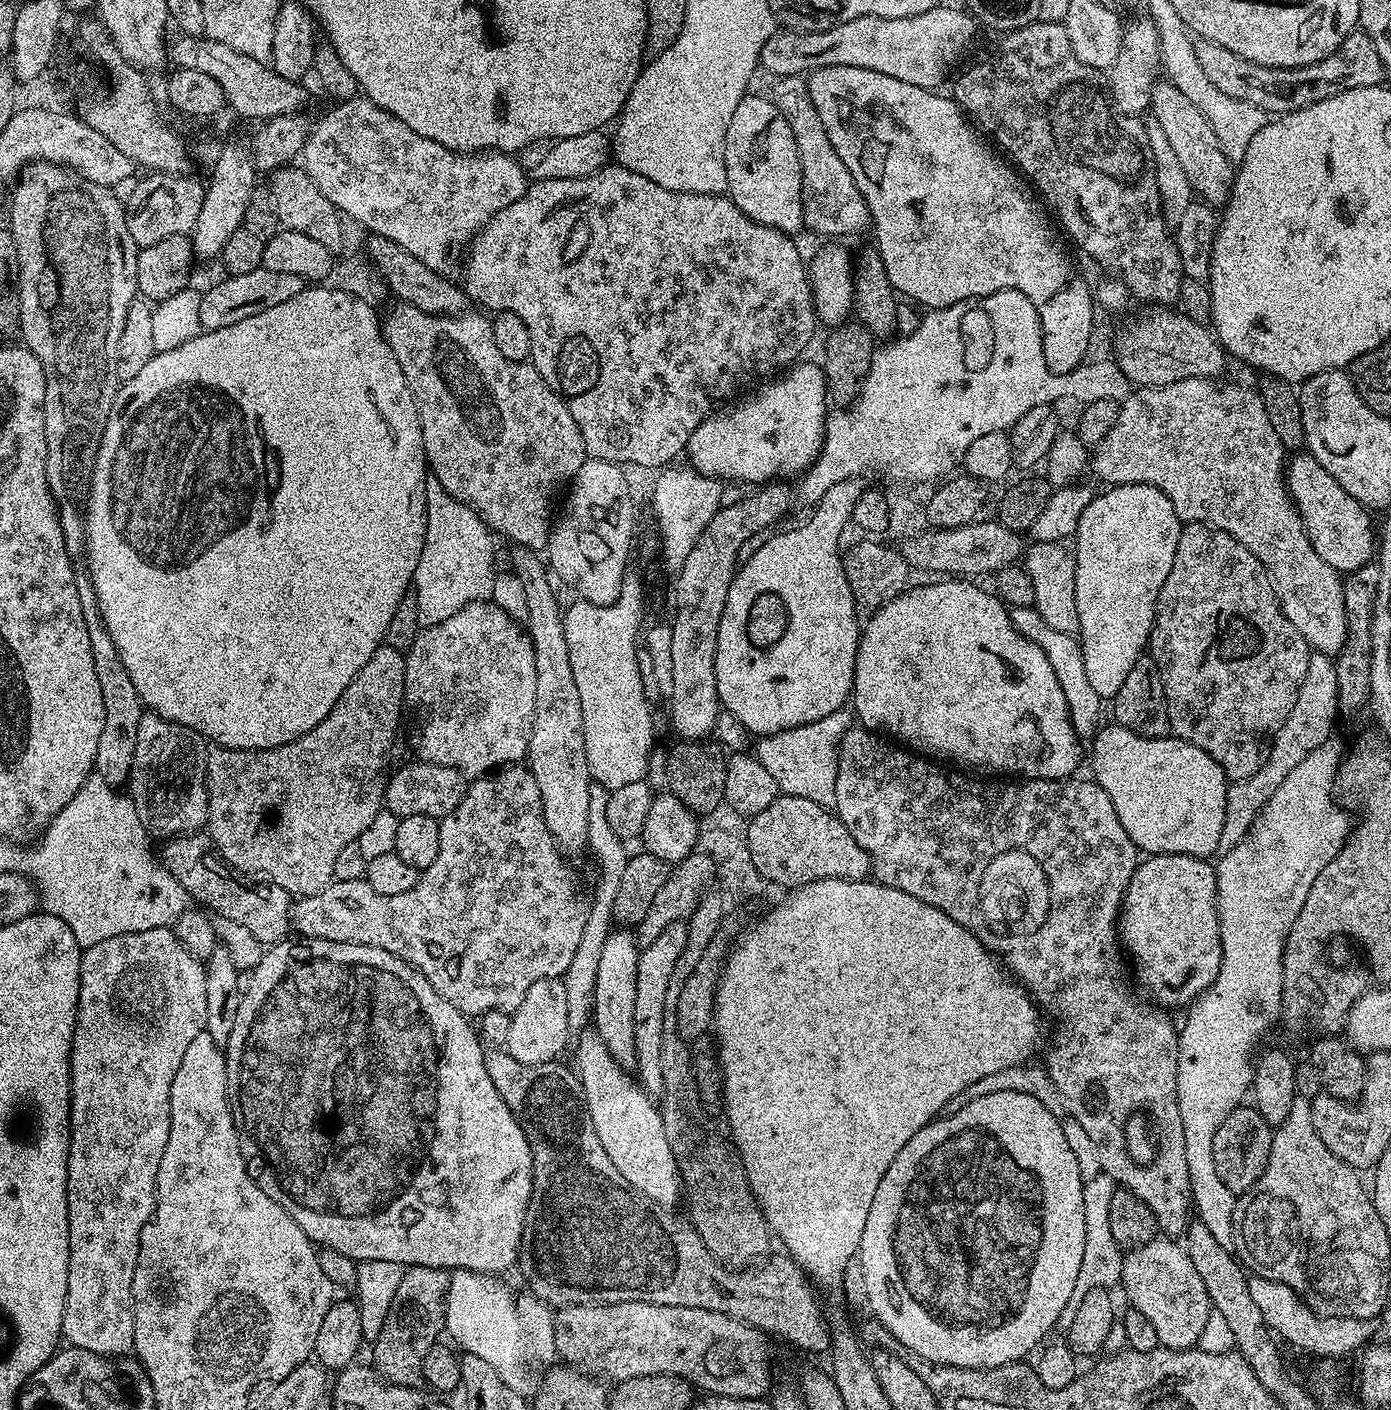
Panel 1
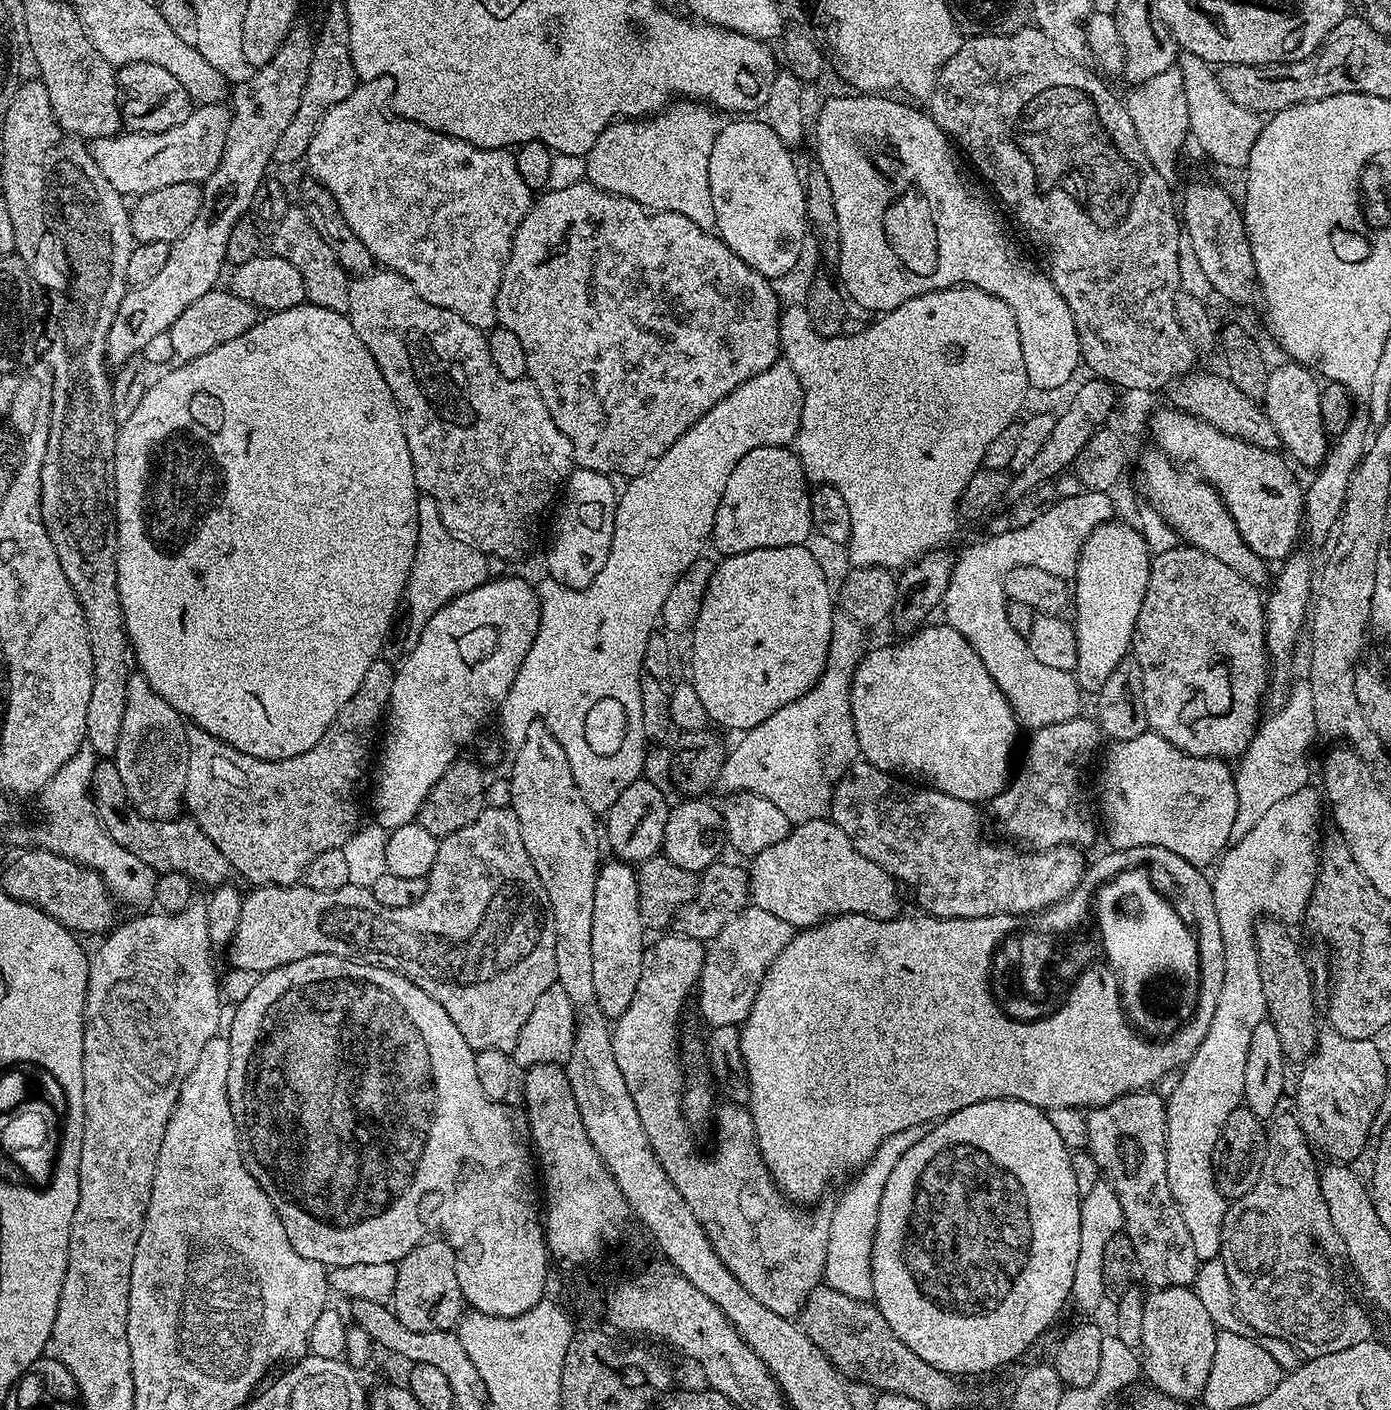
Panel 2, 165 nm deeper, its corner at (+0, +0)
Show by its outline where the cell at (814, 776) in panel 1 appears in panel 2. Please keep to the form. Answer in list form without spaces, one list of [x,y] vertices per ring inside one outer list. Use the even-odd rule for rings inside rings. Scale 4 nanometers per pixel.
[[[837,654],[834,662],[826,665],[810,691],[799,696],[794,702],[782,706],[782,710],[774,710],[774,714],[770,714],[766,722],[747,729],[725,755],[719,783],[725,784],[732,792],[753,792],[774,802],[774,806],[778,806],[778,810],[782,810],[782,814],[786,814],[792,822],[827,817],[836,783],[858,756],[852,751],[852,738],[856,731],[847,716],[848,677],[845,673],[845,662],[845,657]]]

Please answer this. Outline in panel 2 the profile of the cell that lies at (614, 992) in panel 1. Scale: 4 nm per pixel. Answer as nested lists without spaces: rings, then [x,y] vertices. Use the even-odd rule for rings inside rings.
[[[619,858],[609,861],[609,864],[601,863],[596,873],[594,900],[590,905],[590,950],[596,1002],[605,1017],[615,1018],[624,1013],[634,998],[640,964],[644,961],[646,939],[640,933],[642,899],[639,896],[642,896],[642,890],[636,883],[633,865]]]

